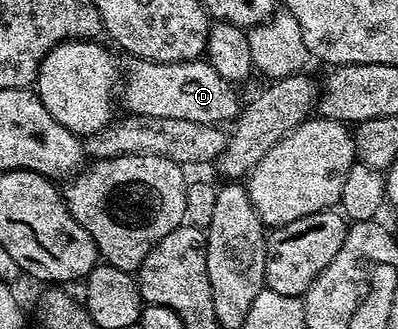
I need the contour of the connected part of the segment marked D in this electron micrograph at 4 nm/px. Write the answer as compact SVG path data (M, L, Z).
M136 58L125 66L125 85L121 90L121 106L131 114L148 114L155 117L172 117L212 124L226 124L235 120L241 111L241 101L235 95L236 87L223 79L206 60L193 62L151 62L149 59Z

